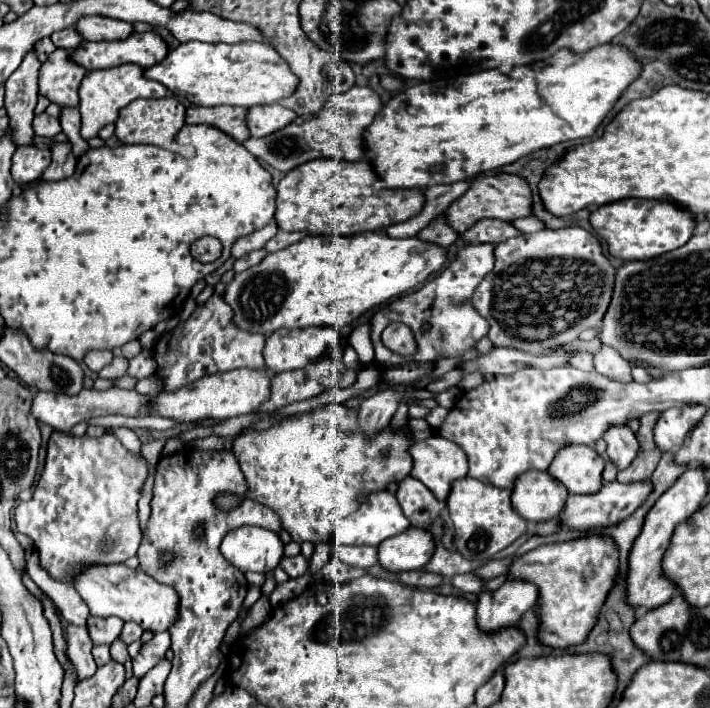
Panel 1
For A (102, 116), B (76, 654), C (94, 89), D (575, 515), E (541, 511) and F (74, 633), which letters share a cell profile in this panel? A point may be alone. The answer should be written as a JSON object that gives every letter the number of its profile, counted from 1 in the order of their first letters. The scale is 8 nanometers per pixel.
{"A":1,"B":2,"C":1,"D":3,"E":4,"F":2}

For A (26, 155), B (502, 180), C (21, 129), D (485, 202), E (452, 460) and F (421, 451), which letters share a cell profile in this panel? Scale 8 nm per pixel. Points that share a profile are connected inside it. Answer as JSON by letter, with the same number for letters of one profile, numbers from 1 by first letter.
{"A":1,"B":2,"C":3,"D":2,"E":4,"F":4}

